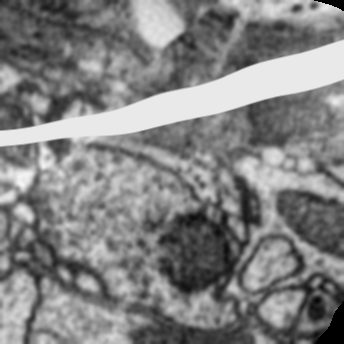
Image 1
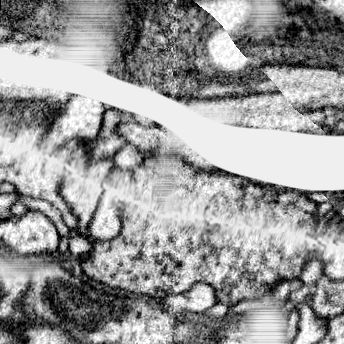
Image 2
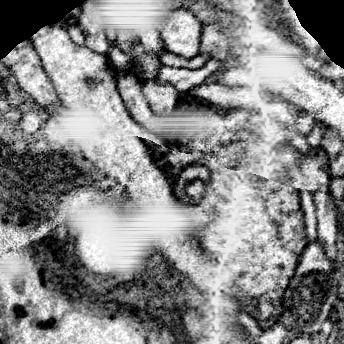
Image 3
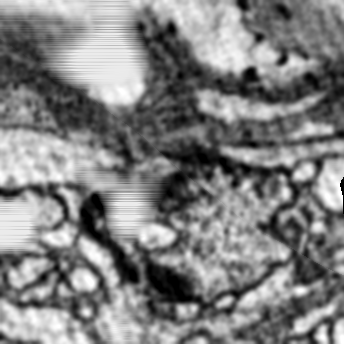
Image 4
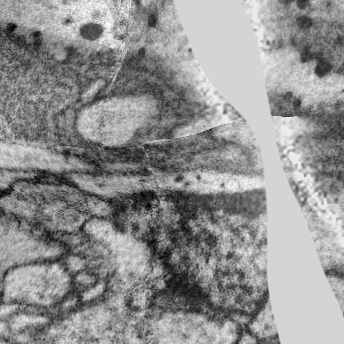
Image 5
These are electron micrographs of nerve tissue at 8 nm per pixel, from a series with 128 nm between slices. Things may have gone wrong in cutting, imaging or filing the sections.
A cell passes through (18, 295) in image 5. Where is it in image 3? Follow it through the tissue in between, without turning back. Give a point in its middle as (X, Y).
(180, 29)

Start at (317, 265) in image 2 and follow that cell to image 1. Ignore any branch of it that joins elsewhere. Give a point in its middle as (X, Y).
(23, 211)

